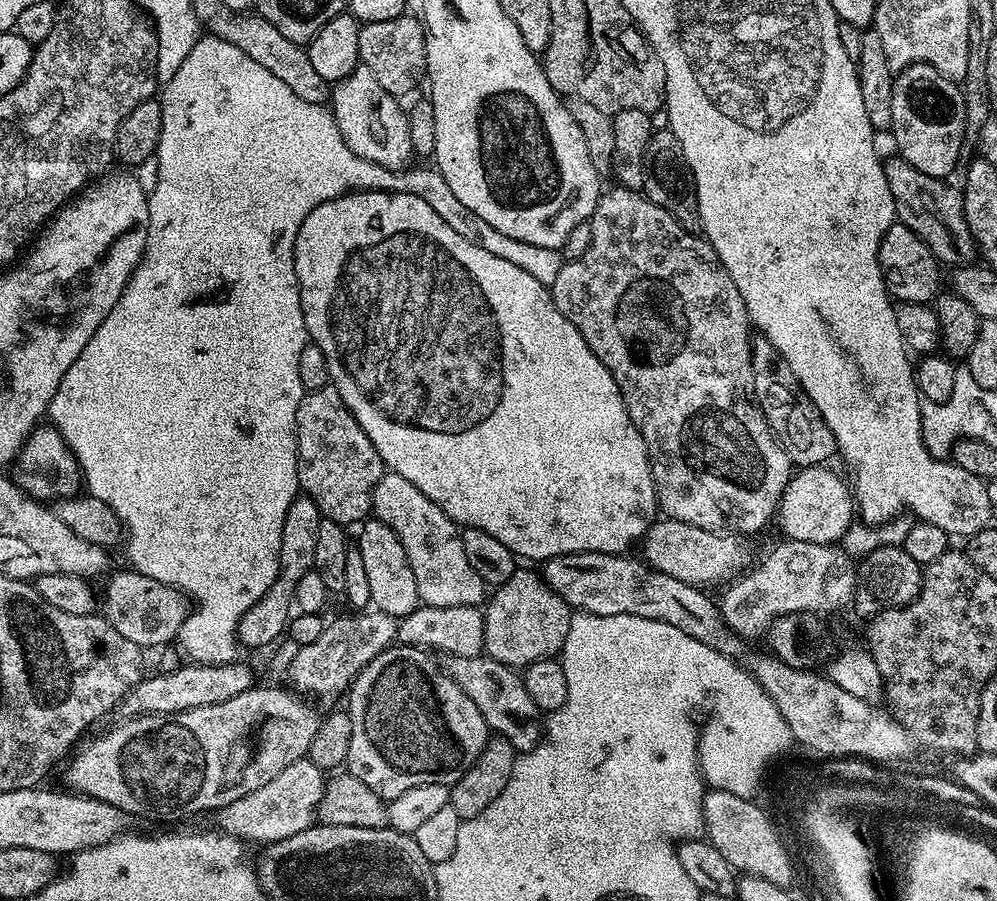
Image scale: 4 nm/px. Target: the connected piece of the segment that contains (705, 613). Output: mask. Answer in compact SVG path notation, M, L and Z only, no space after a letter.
M575 552L569 556L556 556L552 560L543 561L542 575L544 581L556 591L558 595L570 605L573 610L593 612L609 616L610 614L634 614L646 616L655 620L670 622L670 626L678 626L686 634L698 638L711 648L717 648L719 652L727 653L728 634L730 628L725 617L721 616L715 599L707 596L703 587L687 584L678 578L672 578L670 574L664 574L643 559L631 560L628 554L613 554L611 552Z

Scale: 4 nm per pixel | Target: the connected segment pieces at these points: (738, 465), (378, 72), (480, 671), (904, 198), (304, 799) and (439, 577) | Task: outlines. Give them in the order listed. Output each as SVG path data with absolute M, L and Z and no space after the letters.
M612 186L612 189L605 191L601 195L600 201L596 203L596 208L591 214L590 223L592 226L592 237L590 238L590 250L586 250L586 254L582 254L580 260L569 260L562 266L562 270L558 270L558 278L554 278L554 282L550 285L552 293L552 301L554 306L558 306L558 310L562 310L562 314L570 322L574 322L576 329L582 334L582 338L590 346L590 350L594 355L602 361L606 366L606 370L610 370L610 374L614 378L614 382L618 386L620 396L624 400L624 405L628 411L628 417L636 425L636 429L640 431L640 437L644 439L644 445L648 448L648 461L652 463L652 477L656 483L656 503L659 511L665 517L673 520L681 520L682 522L690 522L690 526L698 526L699 528L711 528L713 530L727 530L733 534L745 534L744 532L756 532L768 519L775 517L778 512L778 505L780 502L780 495L784 493L784 487L788 481L792 479L794 465L792 460L786 453L784 447L780 445L780 441L772 434L771 428L764 420L760 409L756 407L753 397L750 395L752 387L752 337L753 333L750 331L750 321L748 318L748 311L742 302L742 294L738 294L738 286L734 286L734 278L730 278L730 274L722 266L722 262L718 258L718 254L708 243L703 235L695 232L688 232L683 226L676 222L670 213L662 210L662 206L658 206L654 202L650 202L648 197L641 194L639 191L631 188L622 188L619 186Z
M405 14L393 20L370 22L364 24L358 34L360 58L364 65L374 70L374 78L378 78L378 86L391 96L404 98L407 92L416 88L419 80L426 76L426 42L424 41L424 25L415 15Z
M487 654L479 656L449 656L445 655L442 660L442 667L448 673L450 679L458 682L458 686L462 686L462 690L470 698L470 702L474 702L474 706L478 706L478 710L482 714L482 718L488 723L489 729L499 736L504 736L510 742L510 746L516 748L517 753L529 752L542 739L541 721L536 721L535 716L541 715L540 707L534 702L534 698L530 698L530 694L526 694L526 686L524 685L523 675L517 669L512 668L509 664L498 662L494 658L490 658Z
M899 154L883 161L886 183L890 186L890 194L894 194L896 219L905 224L936 255L941 265L964 266L978 249L969 227L966 226L963 193L950 186L945 179L930 174L922 174L922 170L914 170L910 162L906 162Z
M306 758L293 762L282 770L282 774L266 782L266 786L258 786L258 790L250 790L250 794L238 798L238 802L230 802L230 806L219 809L219 827L230 836L245 842L254 840L259 846L276 844L294 834L302 834L302 830L317 823L325 783L325 769L314 766L314 762Z
M391 470L385 471L384 477L379 480L372 491L372 512L375 519L381 520L402 542L406 550L406 558L410 562L410 570L414 570L414 582L418 582L418 594L421 601L430 606L477 606L483 605L486 600L486 585L484 580L470 566L470 558L466 558L466 546L462 546L461 529L445 514L412 480L402 478L402 474Z

